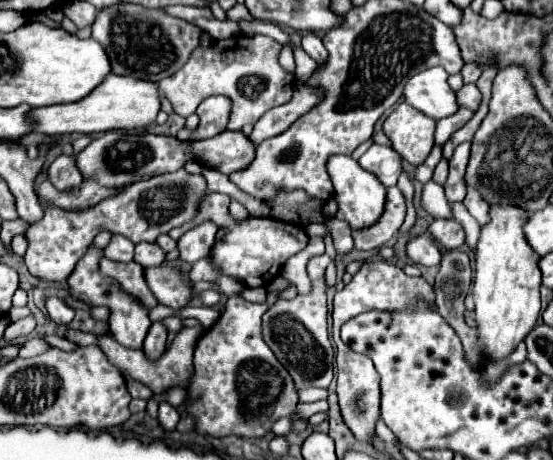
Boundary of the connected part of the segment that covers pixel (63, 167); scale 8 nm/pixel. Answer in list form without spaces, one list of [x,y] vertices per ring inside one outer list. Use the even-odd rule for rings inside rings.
[[[58,156],[50,166],[48,166],[48,180],[54,184],[54,188],[66,192],[72,188],[78,188],[82,184],[82,174],[76,168],[74,156]]]

